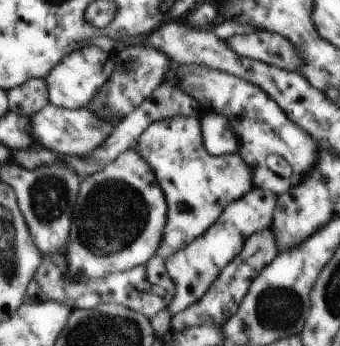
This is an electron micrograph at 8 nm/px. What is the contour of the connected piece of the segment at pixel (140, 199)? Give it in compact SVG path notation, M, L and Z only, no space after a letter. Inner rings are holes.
M135 145L117 156L115 161L81 180L77 203L72 215L70 234L65 247L68 276L74 280L92 280L146 264L156 255L167 223L168 205L159 191L153 168L140 156Z

